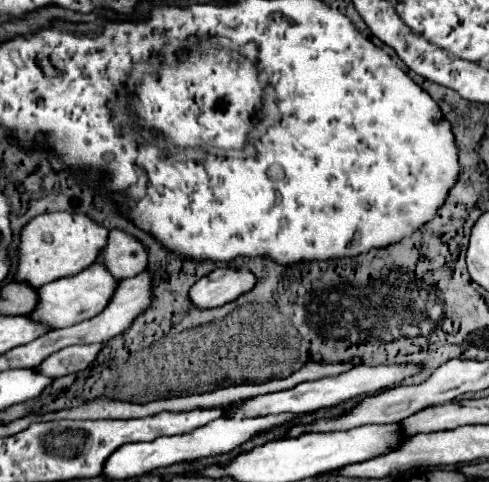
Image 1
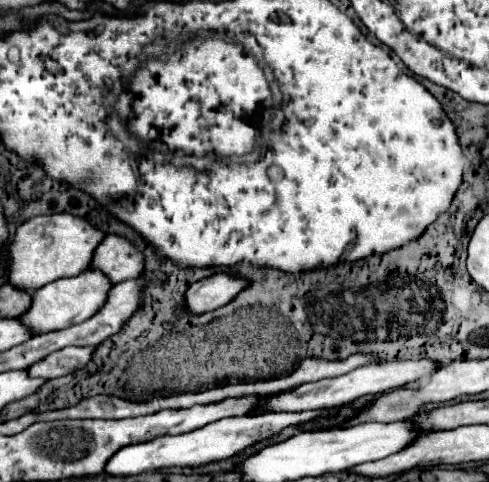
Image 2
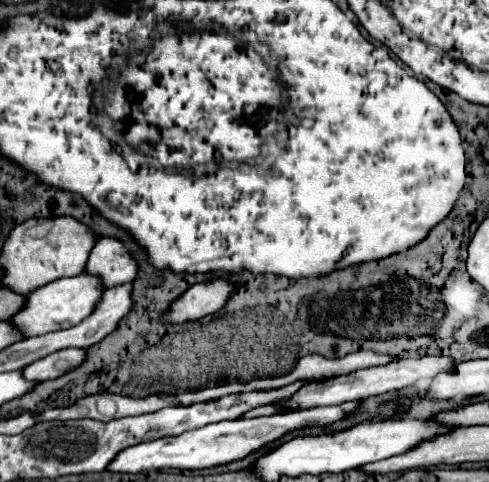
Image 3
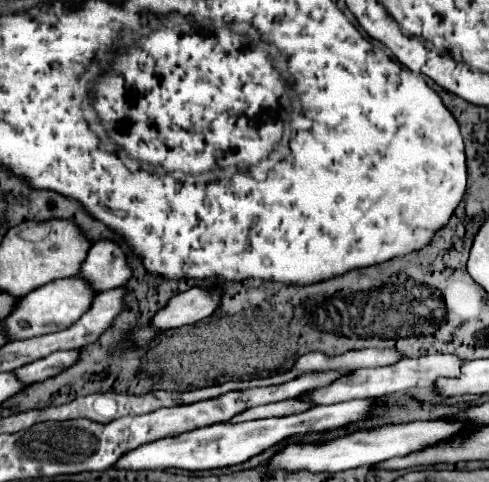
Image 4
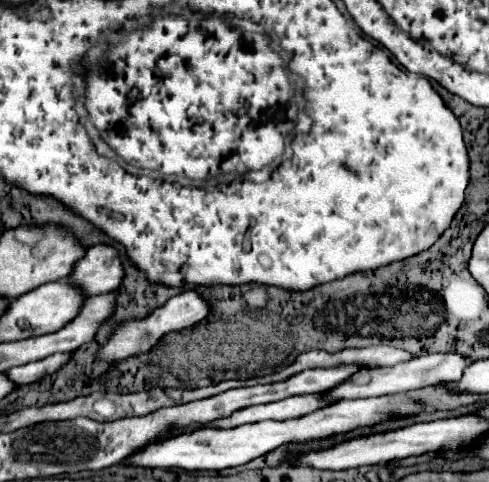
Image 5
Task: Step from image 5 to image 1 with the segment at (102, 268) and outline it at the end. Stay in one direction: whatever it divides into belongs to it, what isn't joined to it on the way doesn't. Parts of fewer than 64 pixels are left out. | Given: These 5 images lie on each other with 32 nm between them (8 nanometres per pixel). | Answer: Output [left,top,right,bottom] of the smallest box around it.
[98,230,148,280]

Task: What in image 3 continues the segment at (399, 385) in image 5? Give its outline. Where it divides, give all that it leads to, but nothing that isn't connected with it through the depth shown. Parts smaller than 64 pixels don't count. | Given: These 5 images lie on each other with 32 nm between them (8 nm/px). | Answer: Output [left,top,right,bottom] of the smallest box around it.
[276,356,452,410]

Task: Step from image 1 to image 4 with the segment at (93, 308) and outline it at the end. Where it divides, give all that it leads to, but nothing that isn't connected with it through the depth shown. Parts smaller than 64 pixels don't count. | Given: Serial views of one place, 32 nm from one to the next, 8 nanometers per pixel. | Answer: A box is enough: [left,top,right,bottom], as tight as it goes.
[4,276,98,338]

